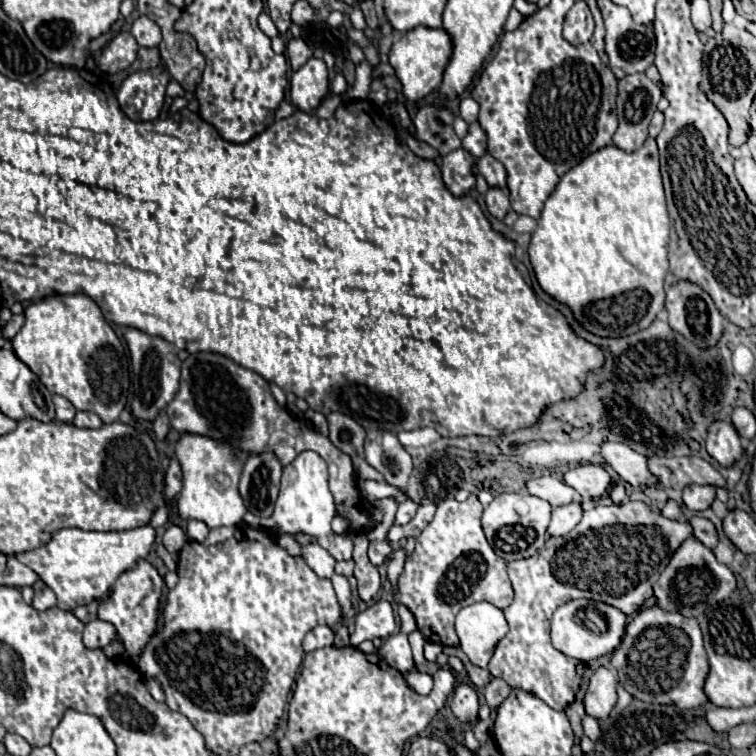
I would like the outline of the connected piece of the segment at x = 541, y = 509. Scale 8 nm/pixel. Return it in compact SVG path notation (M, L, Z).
M501 493L483 511L483 531L495 553L507 563L527 559L541 549L549 525L551 505L529 493Z

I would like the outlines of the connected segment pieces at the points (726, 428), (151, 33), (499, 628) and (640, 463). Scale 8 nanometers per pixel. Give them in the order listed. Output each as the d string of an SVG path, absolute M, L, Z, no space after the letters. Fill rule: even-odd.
M715 421L707 435L707 453L723 467L733 467L741 455L741 439L727 421Z
M141 15L133 21L131 35L139 43L139 47L157 47L161 43L161 29L149 17Z
M485 601L463 607L457 615L455 629L463 653L473 665L483 669L487 667L497 643L509 631L503 611Z
M603 443L601 445L601 455L605 461L619 473L623 481L627 481L633 487L641 485L655 485L657 479L647 471L647 457L639 455L631 447L623 443Z

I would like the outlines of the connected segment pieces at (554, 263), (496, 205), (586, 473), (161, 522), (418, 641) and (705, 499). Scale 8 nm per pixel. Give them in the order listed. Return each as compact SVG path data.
M647 139L643 143L643 147L639 147L633 153L627 153L615 145L607 145L601 147L599 151L591 153L589 157L585 157L579 165L575 165L571 171L567 171L559 185L555 187L555 191L549 195L549 199L545 201L545 207L541 211L539 217L539 225L531 235L531 243L529 243L529 259L531 265L535 269L537 281L539 285L557 301L565 303L571 307L573 315L577 321L581 321L585 325L585 329L589 329L595 335L601 337L623 337L623 335L631 335L637 333L641 329L647 329L651 325L651 321L655 319L655 315L663 309L665 305L665 275L669 269L667 263L667 245L669 245L669 215L667 215L667 203L665 203L665 193L663 193L663 183L661 183L661 173L659 173L659 153L657 153L657 143L655 139Z
M489 187L489 191L485 193L485 201L487 201L491 215L495 215L497 219L503 219L505 213L511 209L509 191L501 189L501 187Z
M579 465L565 473L565 483L571 485L583 499L599 499L613 485L611 475L603 465Z
M166 506L159 507L154 511L153 516L150 520L150 525L155 529L162 527L168 522L168 518L169 518L168 508Z
M413 631L413 633L409 635L409 641L411 641L411 649L415 665L423 663L423 661L425 661L425 657L423 657L423 645L425 645L423 635L421 635L419 631Z
M691 485L683 489L683 503L691 511L705 511L715 499L715 487L709 485Z

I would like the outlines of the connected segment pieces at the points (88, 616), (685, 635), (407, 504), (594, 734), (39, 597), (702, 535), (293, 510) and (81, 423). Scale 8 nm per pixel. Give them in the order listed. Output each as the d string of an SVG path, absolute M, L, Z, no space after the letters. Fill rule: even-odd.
M95 599L95 603L89 603L87 609L73 609L73 613L75 613L77 619L81 619L83 623L89 623L89 621L97 619L97 615L95 615L97 607L99 607L99 599Z
M657 605L643 609L627 625L625 637L613 651L611 663L619 671L619 683L635 699L655 699L657 703L673 703L681 709L707 703L703 683L709 673L709 661L697 619L687 619L679 613L665 613Z
M407 499L407 501L403 501L401 505L399 505L399 509L397 509L397 519L395 519L395 523L397 525L405 525L405 523L409 523L411 519L413 519L413 515L415 515L415 503L411 501L411 499Z
M585 717L583 719L583 727L585 727L585 735L591 739L591 741L597 741L599 735L601 735L601 729L599 729L599 723L593 719L593 717Z
M47 587L47 589L43 589L43 591L39 591L39 593L35 593L35 597L33 597L33 607L37 609L37 611L45 611L45 609L51 609L51 607L55 607L55 593Z
M691 517L689 519L691 527L693 527L693 535L705 545L705 547L713 547L717 543L717 531L713 527L713 523L705 517Z
M303 451L295 457L293 463L289 463L283 469L281 477L281 491L279 499L275 503L275 511L271 517L261 519L261 517L251 517L249 513L245 515L245 523L251 527L263 527L271 531L273 535L279 533L309 533L317 537L319 545L325 547L337 561L351 559L353 553L353 543L349 537L335 537L331 531L331 519L335 515L335 501L329 491L329 473L327 473L327 463L315 453L315 451Z
M77 411L75 419L73 419L73 425L75 427L91 427L91 429L95 429L95 427L101 427L103 421L91 411Z

